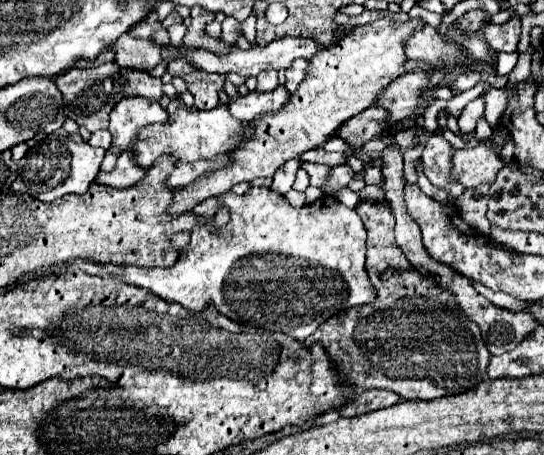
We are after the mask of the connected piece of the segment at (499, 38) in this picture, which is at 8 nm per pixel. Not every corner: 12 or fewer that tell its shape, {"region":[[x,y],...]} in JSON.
{"region":[[521,20],[487,24],[485,42],[495,52],[517,52]]}

